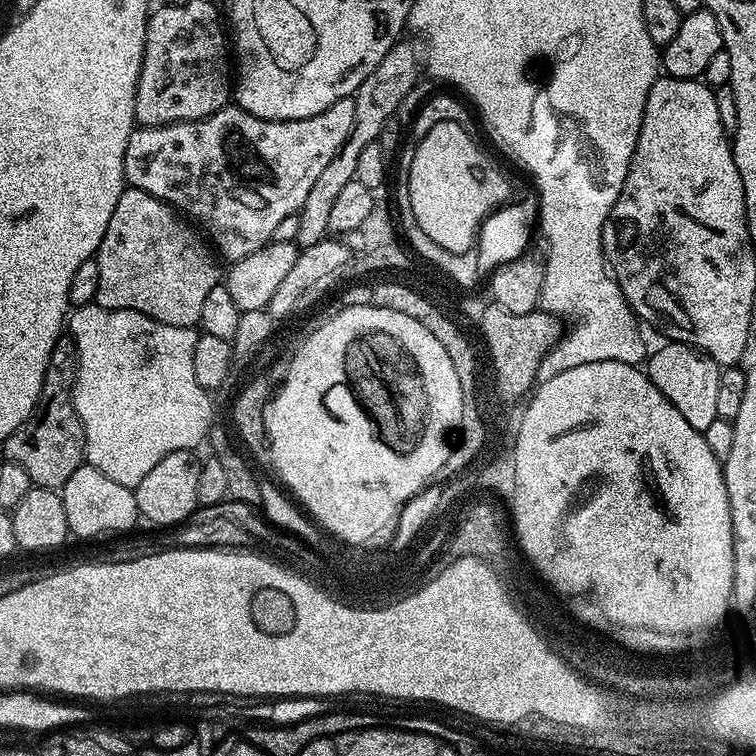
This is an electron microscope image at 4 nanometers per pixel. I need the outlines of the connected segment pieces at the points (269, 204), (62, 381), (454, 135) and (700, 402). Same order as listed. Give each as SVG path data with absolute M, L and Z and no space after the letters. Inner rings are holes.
M347 96L338 102L334 102L334 106L322 110L322 114L314 114L310 118L302 118L301 120L263 120L246 110L242 110L238 106L229 106L201 120L187 120L186 122L178 122L177 124L163 124L157 128L137 126L132 129L130 142L126 142L124 179L127 187L137 188L154 198L164 200L167 204L172 205L173 208L183 213L185 217L195 221L206 233L207 239L214 245L215 251L221 257L223 257L222 255L225 256L225 261L241 260L242 258L246 258L246 254L254 254L254 250L258 250L262 246L269 244L272 240L274 230L278 230L279 224L286 218L299 213L300 208L306 202L306 194L310 194L310 189L314 187L314 181L322 175L322 170L328 165L330 158L334 158L334 154L338 154L338 150L351 134L352 127L354 126L355 105L355 99L352 96Z
M61 335L50 354L42 382L36 410L23 428L14 430L2 442L4 460L13 460L30 474L30 482L37 488L60 490L81 464L85 463L84 427L72 401L72 388L76 384L76 342L71 336Z
M438 122L438 126L434 126L426 138L415 141L416 149L408 164L406 183L414 218L418 226L422 226L422 234L427 234L431 240L438 242L442 250L473 251L483 222L509 199L507 178L492 165L491 158L476 145L475 138L468 131L463 124Z
M664 342L664 345L656 353L649 355L646 360L646 371L662 390L662 394L694 426L694 430L704 432L710 422L714 422L717 417L717 395L718 378L720 377L721 365L716 364L709 356L698 348L692 348L689 344L678 344L675 342Z

